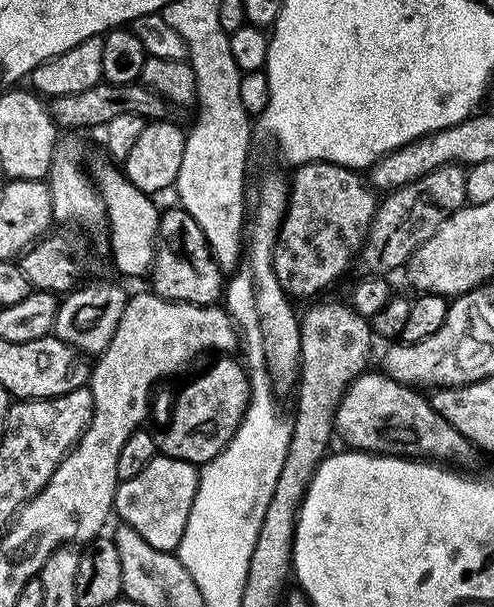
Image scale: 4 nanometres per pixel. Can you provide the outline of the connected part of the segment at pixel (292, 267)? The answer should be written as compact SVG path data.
M303 164L296 169L297 172L291 176L291 187L289 189L289 212L285 216L285 221L281 227L281 240L277 243L277 257L275 258L275 274L283 286L283 290L291 298L297 296L317 296L320 292L325 292L349 267L353 264L353 256L360 257L366 244L369 243L369 232L373 229L373 221L377 218L379 207L379 196L368 183L360 180L358 173L352 168L341 168L337 164Z

